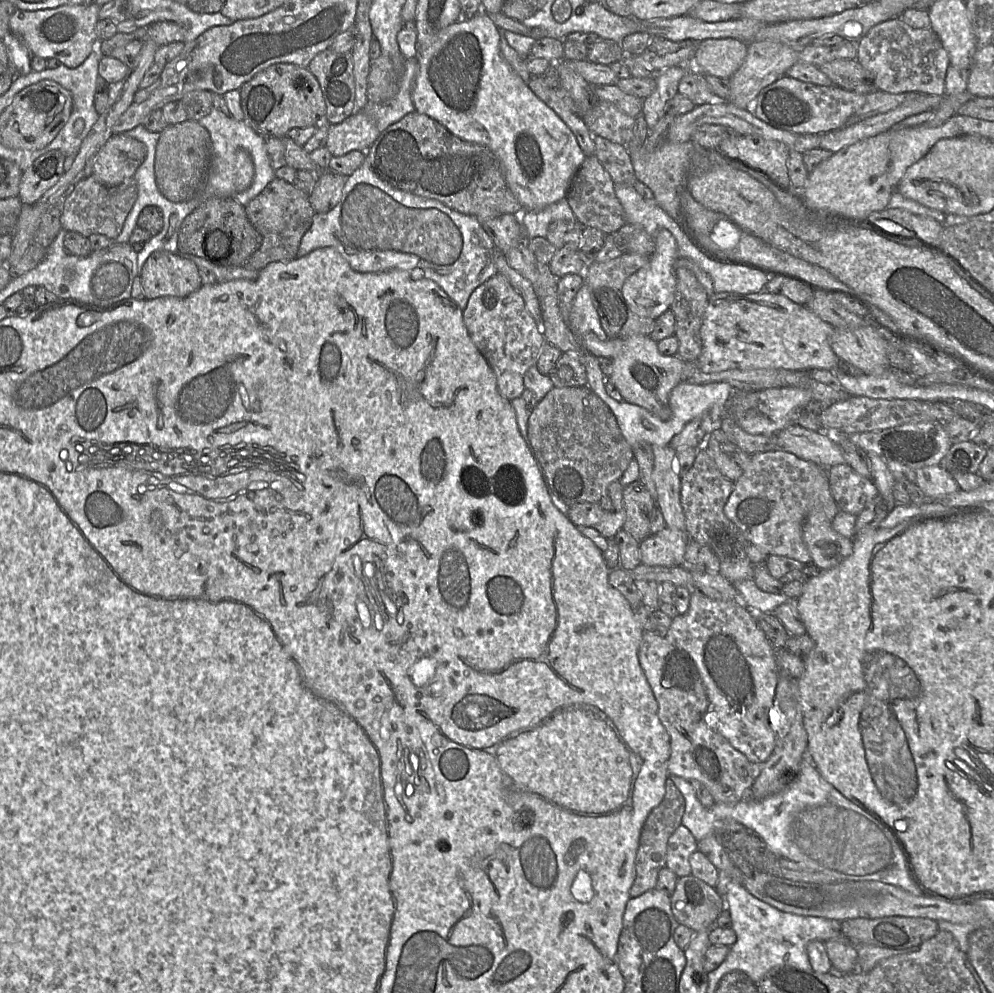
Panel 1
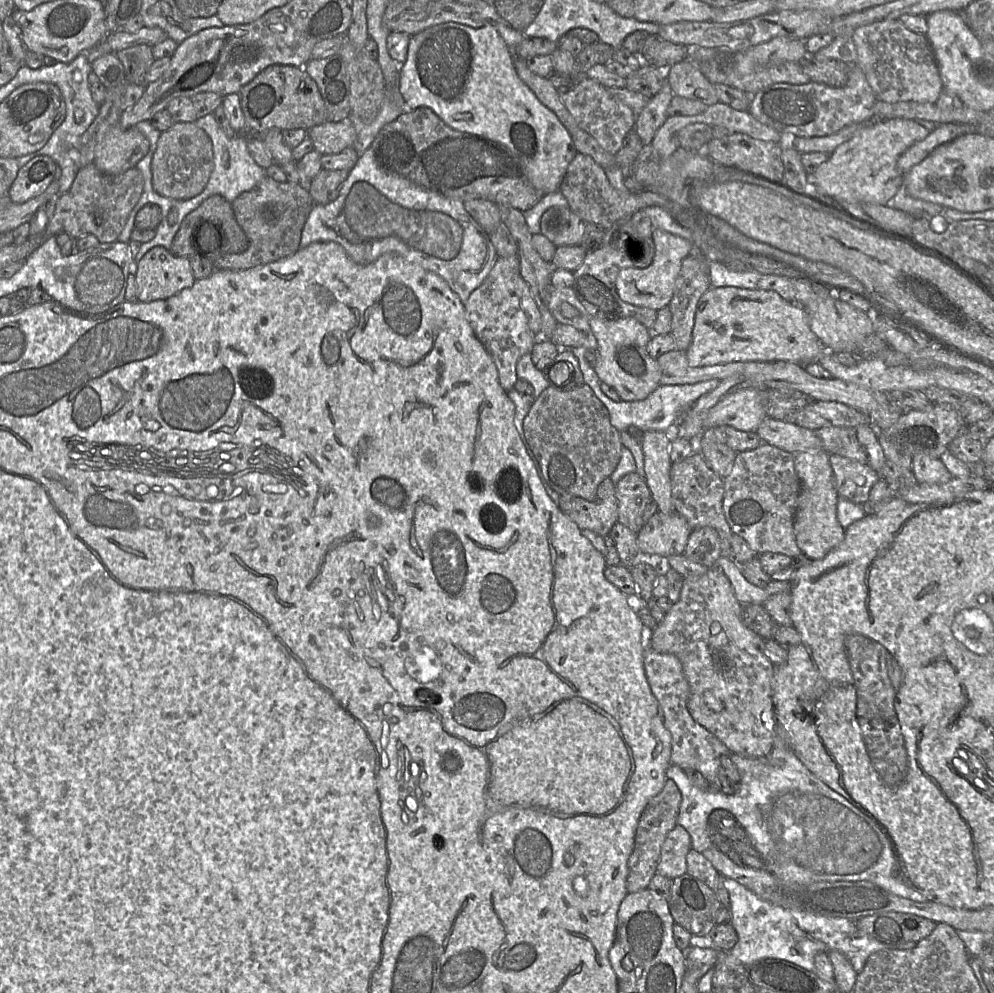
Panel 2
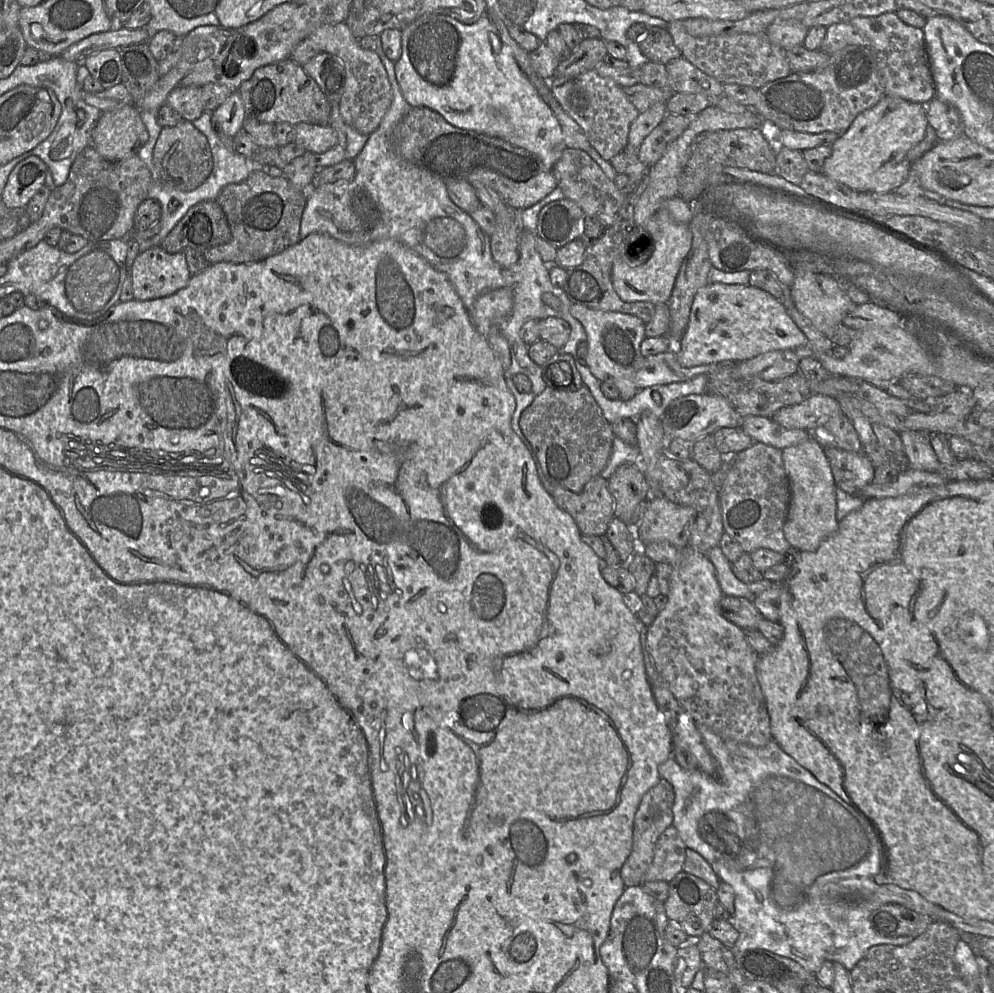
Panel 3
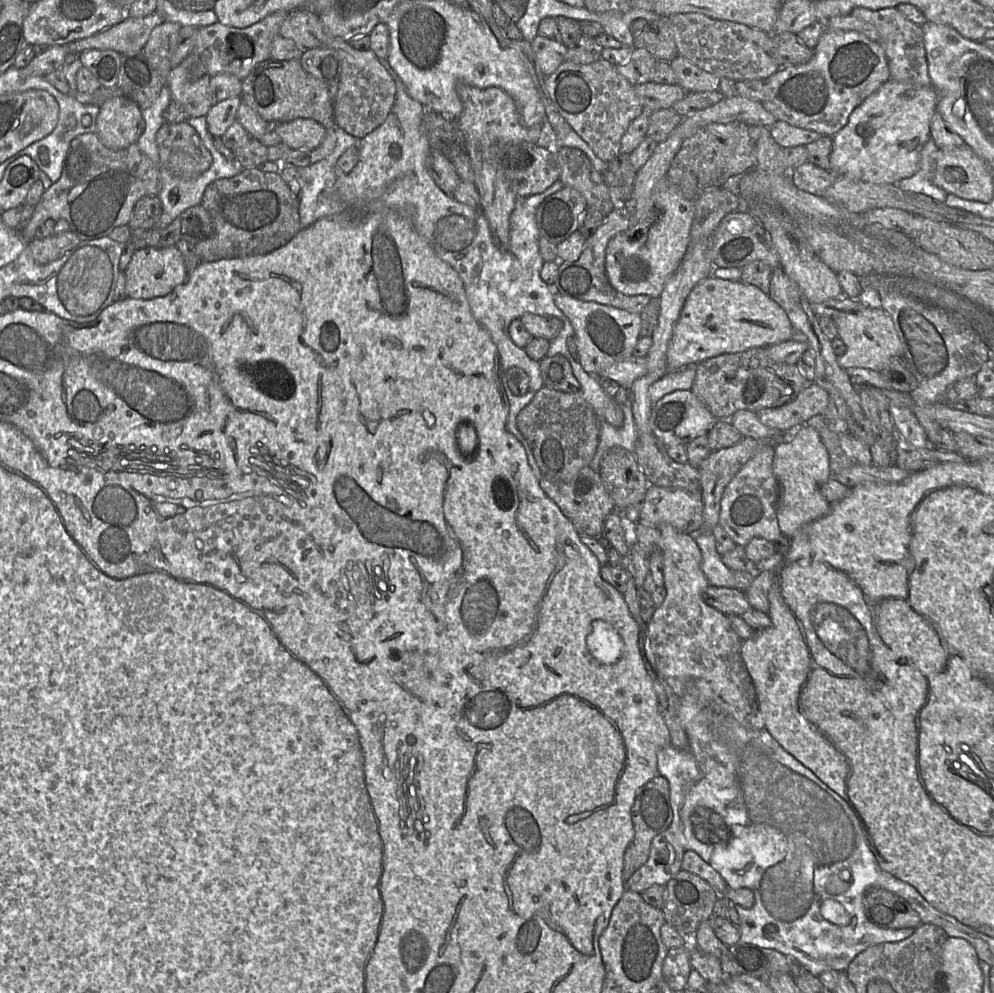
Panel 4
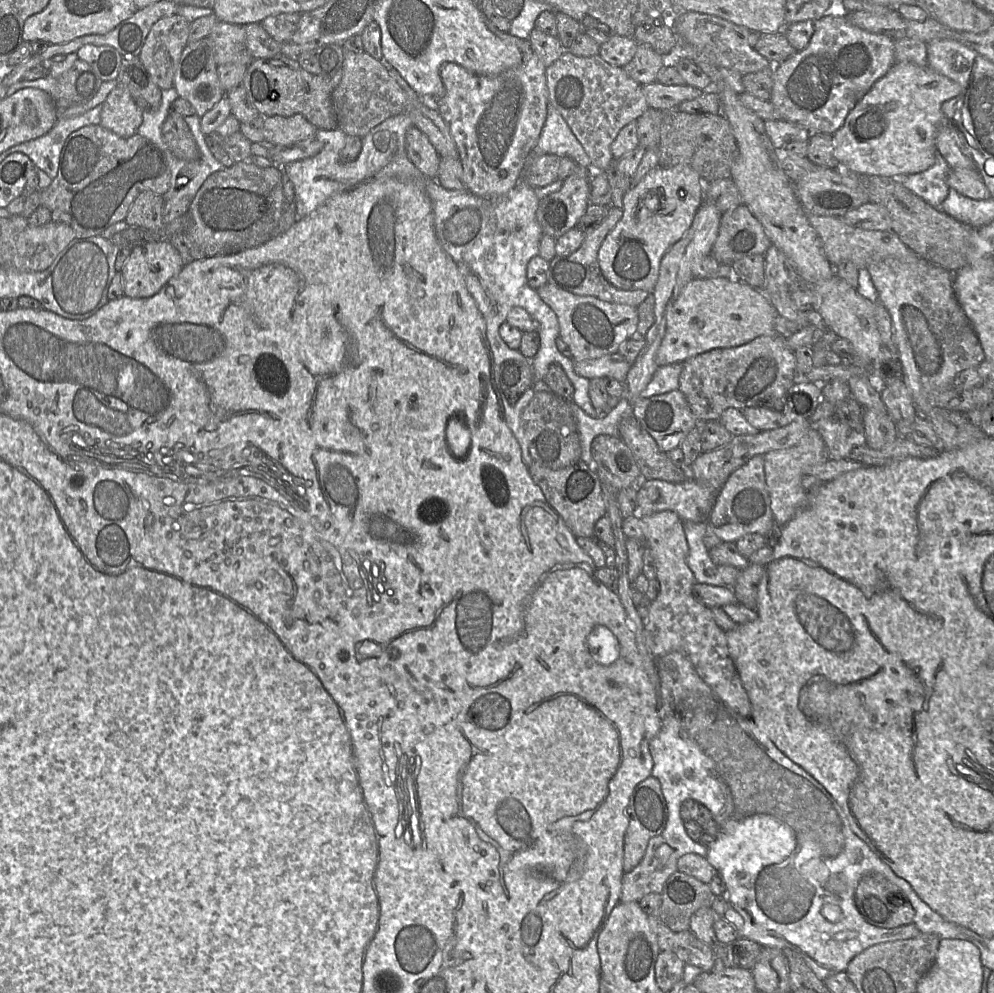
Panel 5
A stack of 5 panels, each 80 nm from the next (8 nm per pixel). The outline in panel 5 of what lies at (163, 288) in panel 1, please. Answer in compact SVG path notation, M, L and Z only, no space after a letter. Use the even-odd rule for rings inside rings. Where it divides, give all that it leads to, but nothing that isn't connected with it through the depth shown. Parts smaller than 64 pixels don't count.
M151 242L132 249L120 271L124 295L147 298L158 293L184 266L179 252L165 242Z

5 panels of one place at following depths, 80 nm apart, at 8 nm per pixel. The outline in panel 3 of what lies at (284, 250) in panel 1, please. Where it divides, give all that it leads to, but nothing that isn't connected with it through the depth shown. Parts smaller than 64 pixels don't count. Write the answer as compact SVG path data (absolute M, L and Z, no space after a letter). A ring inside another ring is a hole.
M253 169L244 181L224 187L215 201L225 213L231 239L203 253L210 264L259 262L300 241L300 223L307 195L306 191L295 189L284 176L272 177L261 169Z

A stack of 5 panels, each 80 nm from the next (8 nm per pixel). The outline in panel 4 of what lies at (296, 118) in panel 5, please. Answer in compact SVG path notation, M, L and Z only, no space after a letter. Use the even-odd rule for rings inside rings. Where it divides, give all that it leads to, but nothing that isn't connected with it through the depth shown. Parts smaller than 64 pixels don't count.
M298 118L278 123L277 133L290 149L312 150L322 143L327 130L315 120Z

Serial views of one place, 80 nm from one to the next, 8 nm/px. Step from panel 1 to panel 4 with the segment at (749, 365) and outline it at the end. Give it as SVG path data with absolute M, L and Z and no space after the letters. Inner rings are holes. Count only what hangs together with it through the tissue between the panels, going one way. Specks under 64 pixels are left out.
M708 276L687 297L673 329L666 357L668 371L695 367L722 354L779 344L792 338L793 329L785 311L759 288Z

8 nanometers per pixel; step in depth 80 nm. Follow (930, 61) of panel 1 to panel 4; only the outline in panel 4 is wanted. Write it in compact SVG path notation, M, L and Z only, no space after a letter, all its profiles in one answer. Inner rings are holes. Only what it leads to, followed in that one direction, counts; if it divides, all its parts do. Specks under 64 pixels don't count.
M857 7L852 13L858 19L872 24L879 34L879 43L883 47L890 71L890 79L918 87L931 86L928 62L924 46L923 28L906 19L897 8L870 10Z

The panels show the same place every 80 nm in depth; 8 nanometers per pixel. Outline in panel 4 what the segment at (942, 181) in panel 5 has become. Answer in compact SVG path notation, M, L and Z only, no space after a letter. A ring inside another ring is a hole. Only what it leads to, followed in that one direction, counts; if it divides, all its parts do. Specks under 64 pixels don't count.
M930 138L922 148L917 172L895 185L904 192L923 194L945 204L948 193L933 183L938 153L939 148L934 140Z

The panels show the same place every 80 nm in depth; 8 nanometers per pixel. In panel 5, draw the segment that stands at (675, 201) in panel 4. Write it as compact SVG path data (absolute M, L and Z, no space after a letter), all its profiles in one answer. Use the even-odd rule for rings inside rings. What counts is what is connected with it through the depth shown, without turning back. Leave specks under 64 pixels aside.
M656 167L624 197L623 216L603 241L598 260L604 277L621 290L653 293L664 255L690 228L704 199L704 184L691 167Z

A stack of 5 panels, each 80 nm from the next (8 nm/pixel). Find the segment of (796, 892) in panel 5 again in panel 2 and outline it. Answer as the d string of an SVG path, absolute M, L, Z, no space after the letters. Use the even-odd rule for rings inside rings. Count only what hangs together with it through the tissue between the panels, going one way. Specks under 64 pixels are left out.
M775 747L766 757L752 758L746 757L737 753L731 753L731 760L737 767L740 774L739 788L734 794L725 794L715 788L700 789L696 787L687 777L686 773L682 768L677 765L670 764L667 768L665 775L667 778L672 779L681 792L681 804L677 817L677 824L681 825L687 830L691 837L692 848L702 853L706 849L712 846L711 835L721 835L722 830L727 829L730 826L731 818L726 815L726 813L731 813L735 819L747 832L750 837L751 845L756 849L756 851L765 859L767 863L768 871L773 874L778 879L786 883L794 883L799 885L809 885L816 882L835 882L835 881L870 881L885 890L901 897L910 898L916 902L926 902L928 901L922 894L916 890L906 886L897 876L897 862L896 855L888 836L884 828L868 813L859 809L852 803L850 803L845 797L831 789L823 781L817 778L809 769L799 760L799 758L794 754L794 752L789 747ZM726 878L724 884L729 893L731 923L738 934L738 942L729 953L745 966L763 958L777 958L815 972L816 954L837 950L848 958L854 970L859 973L873 953L898 948L898 945L884 944L871 937L859 935L853 920L783 908L759 898L731 878Z

